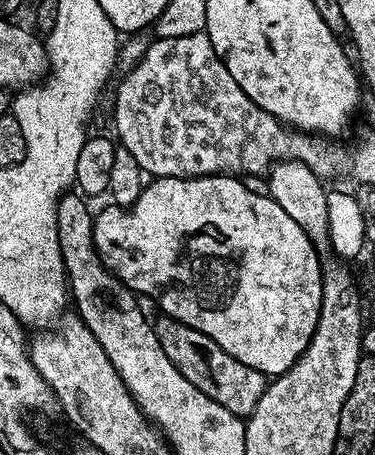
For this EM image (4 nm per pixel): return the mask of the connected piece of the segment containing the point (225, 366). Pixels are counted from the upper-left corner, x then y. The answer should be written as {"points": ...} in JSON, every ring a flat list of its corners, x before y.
{"points":[[168,316,158,319,155,322,157,339,163,352,167,352,167,360,171,360,171,364,175,364,175,368,179,368,179,372,183,372,183,376,187,376,187,380,199,388,199,392,211,396,215,404,223,404,227,412,235,412,240,418,248,419,265,392,266,375,255,368,247,368,247,364,239,364,239,360,223,352,223,348,219,348,211,336]]}

